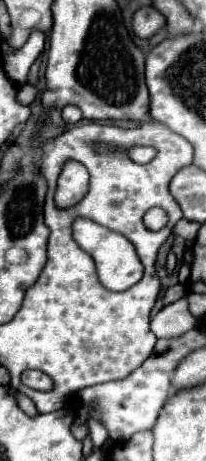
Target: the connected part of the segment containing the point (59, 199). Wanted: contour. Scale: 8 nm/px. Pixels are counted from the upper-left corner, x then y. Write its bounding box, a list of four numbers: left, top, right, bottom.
[55,162,89,208]

